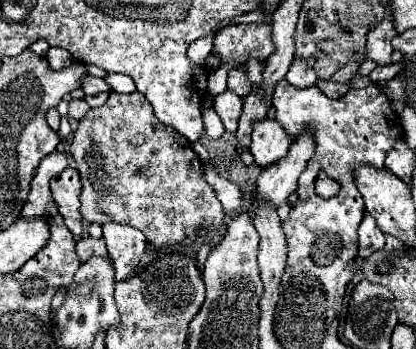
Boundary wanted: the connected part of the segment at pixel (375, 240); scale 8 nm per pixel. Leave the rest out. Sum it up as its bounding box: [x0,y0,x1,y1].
[358,213,384,259]

